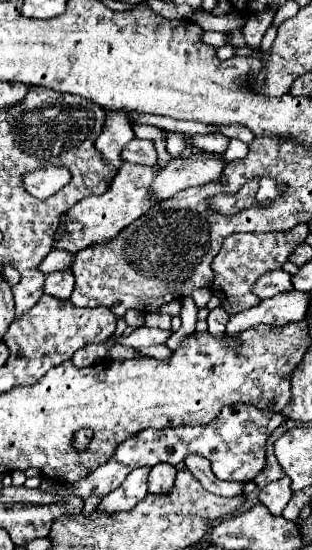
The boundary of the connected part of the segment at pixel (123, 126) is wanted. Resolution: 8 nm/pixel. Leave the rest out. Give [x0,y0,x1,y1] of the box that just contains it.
[95,111,133,169]

